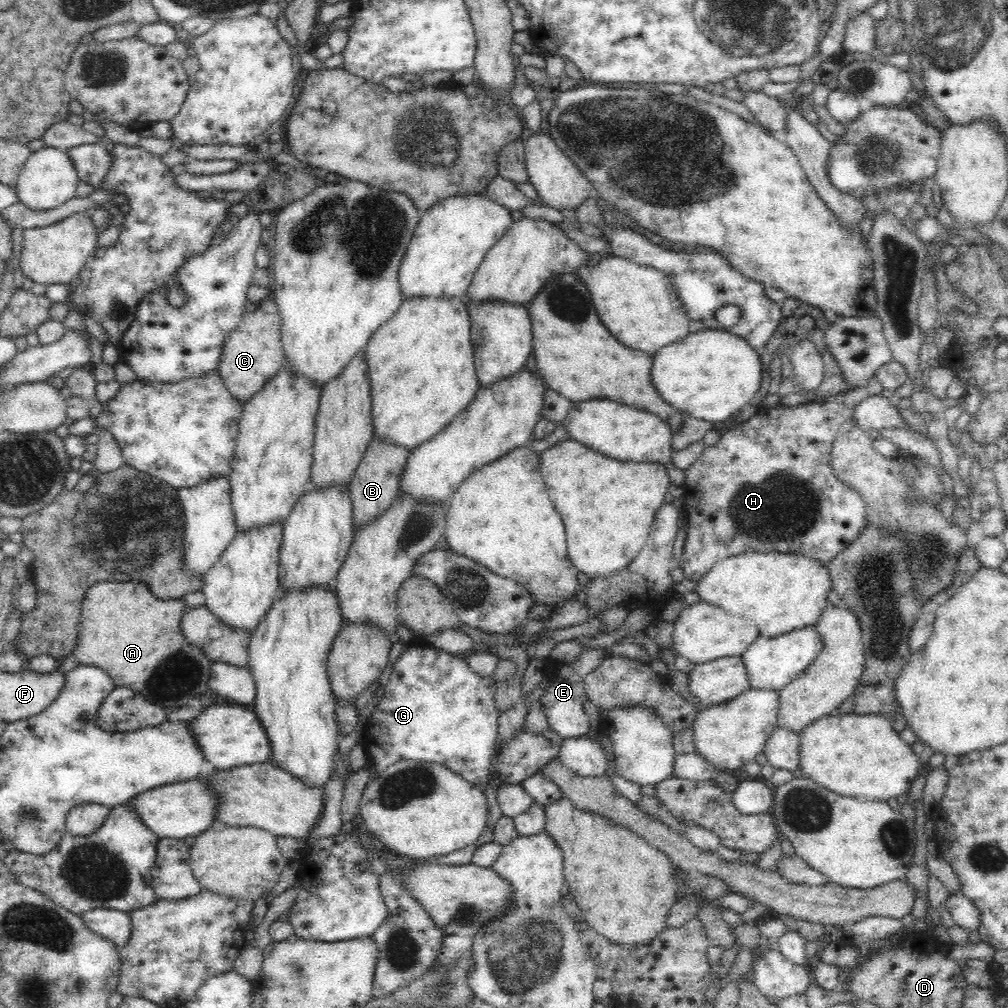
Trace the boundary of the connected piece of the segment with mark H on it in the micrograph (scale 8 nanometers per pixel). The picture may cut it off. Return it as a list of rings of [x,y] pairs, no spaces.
[[[818,399],[797,406],[778,404],[775,407],[761,408],[753,417],[738,425],[736,424],[735,427],[721,434],[720,439],[714,445],[708,445],[704,448],[704,452],[685,470],[685,479],[680,486],[685,491],[682,500],[683,510],[686,512],[686,534],[682,548],[683,553],[675,558],[675,564],[682,568],[684,579],[699,581],[719,560],[748,551],[790,553],[808,557],[826,565],[839,552],[846,550],[848,545],[852,544],[852,541],[859,536],[862,528],[864,528],[864,524],[866,524],[864,500],[860,495],[856,494],[852,487],[842,485],[842,482],[836,479],[830,464],[832,444],[835,436],[849,417],[852,417],[852,409],[846,407],[844,401],[838,399]]]

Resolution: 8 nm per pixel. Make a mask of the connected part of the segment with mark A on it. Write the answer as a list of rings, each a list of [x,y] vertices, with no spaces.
[[[100,581],[85,592],[76,626],[76,646],[70,656],[78,665],[94,665],[108,673],[116,687],[128,687],[144,696],[145,700],[174,711],[186,706],[190,698],[202,694],[208,687],[212,661],[204,651],[188,645],[180,631],[180,618],[188,605],[182,599],[162,600],[154,597],[142,581]]]

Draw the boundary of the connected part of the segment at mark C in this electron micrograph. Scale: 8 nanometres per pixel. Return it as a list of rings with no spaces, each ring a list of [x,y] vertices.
[[[267,296],[260,301],[257,311],[243,314],[239,326],[224,341],[217,372],[230,395],[238,403],[243,405],[248,399],[251,399],[284,368],[285,355],[280,342],[281,324],[282,319],[277,305],[271,296]]]

